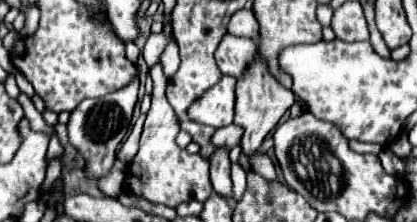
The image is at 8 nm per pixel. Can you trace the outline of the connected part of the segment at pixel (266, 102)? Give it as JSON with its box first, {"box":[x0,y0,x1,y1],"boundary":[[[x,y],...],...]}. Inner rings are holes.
{"box":[234,52,294,180],"boundary":[[[256,52],[252,62],[246,66],[244,74],[240,76],[240,80],[236,82],[236,118],[234,118],[234,124],[242,126],[244,128],[244,136],[242,136],[242,150],[248,154],[248,162],[250,162],[250,168],[256,170],[258,174],[262,174],[264,178],[268,180],[276,180],[276,170],[274,170],[274,164],[272,160],[262,154],[258,156],[256,150],[260,148],[262,140],[266,138],[266,134],[270,130],[276,128],[278,120],[282,118],[282,114],[292,106],[294,102],[294,92],[284,88],[268,70],[268,62],[266,58]]]}

